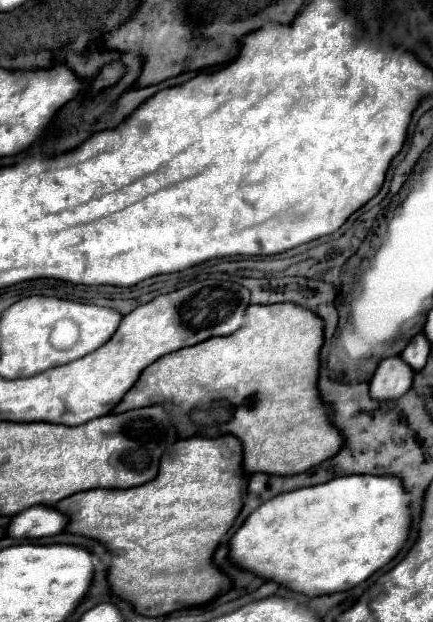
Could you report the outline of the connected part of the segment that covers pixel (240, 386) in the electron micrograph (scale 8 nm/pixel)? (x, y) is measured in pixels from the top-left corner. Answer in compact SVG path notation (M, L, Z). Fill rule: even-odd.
M293 303L249 305L241 329L227 337L211 337L201 345L163 355L143 369L123 401L131 401L131 409L163 405L177 433L195 433L199 437L235 435L243 445L243 471L247 475L303 473L333 457L343 445L343 435L331 425L329 409L323 407L317 391L321 345L323 321L319 321L315 313L307 313L305 307Z

